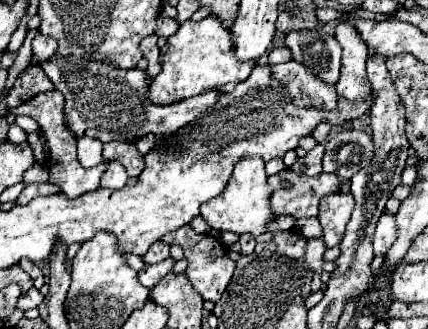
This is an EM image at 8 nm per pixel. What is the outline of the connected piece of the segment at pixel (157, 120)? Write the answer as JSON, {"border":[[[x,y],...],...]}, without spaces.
{"border":[[[51,57],[41,63],[45,75],[53,81],[55,89],[65,97],[65,123],[69,129],[81,137],[83,133],[89,137],[97,137],[99,141],[125,139],[133,141],[147,133],[163,135],[173,133],[187,123],[199,119],[207,109],[215,107],[221,99],[223,91],[209,91],[197,97],[173,103],[173,105],[149,105],[145,101],[145,89],[149,81],[139,69],[113,69],[113,65],[97,63],[97,61],[65,61],[63,57]]]}

